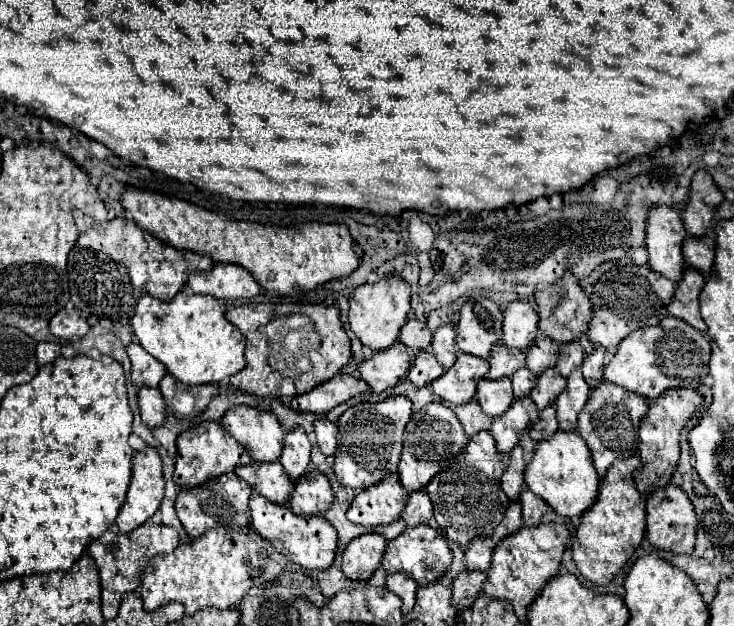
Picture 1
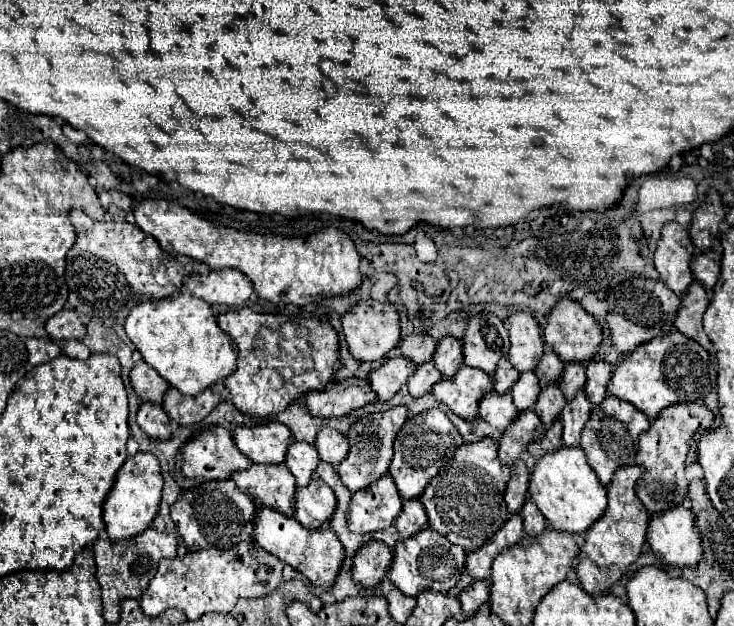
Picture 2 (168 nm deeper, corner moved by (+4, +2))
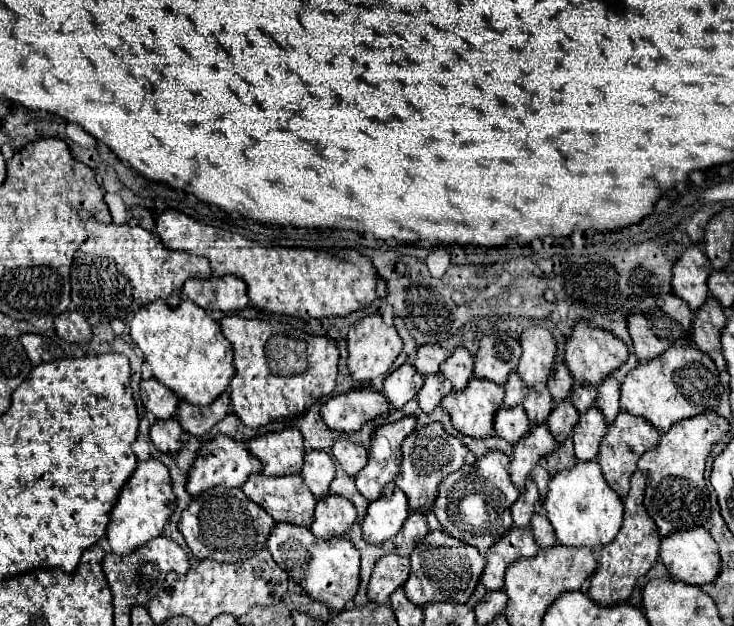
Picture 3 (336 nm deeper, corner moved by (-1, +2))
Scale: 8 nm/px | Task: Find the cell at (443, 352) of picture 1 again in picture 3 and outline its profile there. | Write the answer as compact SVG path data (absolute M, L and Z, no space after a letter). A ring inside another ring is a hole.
M459 347L455 353L441 365L441 375L451 381L455 391L463 391L473 377L473 357L467 349Z

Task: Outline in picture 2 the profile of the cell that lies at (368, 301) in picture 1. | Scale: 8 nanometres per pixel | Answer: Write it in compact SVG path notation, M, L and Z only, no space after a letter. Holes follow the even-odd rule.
M362 299L354 303L344 315L342 315L342 329L348 343L350 353L358 361L382 361L388 351L392 351L400 341L400 313L398 307L390 301L374 301L374 299Z

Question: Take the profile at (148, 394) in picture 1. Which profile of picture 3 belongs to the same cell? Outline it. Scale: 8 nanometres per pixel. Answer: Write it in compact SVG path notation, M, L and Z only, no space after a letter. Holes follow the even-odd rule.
M177 419L157 421L151 427L151 441L161 453L169 453L169 455L179 453L183 449L181 439L183 439L183 429L177 423Z

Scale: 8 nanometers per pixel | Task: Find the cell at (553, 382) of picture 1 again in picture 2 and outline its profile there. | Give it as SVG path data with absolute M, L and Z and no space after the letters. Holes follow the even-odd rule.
M552 383L542 389L542 393L534 405L534 413L540 417L544 427L548 427L548 423L552 423L552 419L556 419L560 415L560 411L564 409L564 401L566 399L564 399L558 383Z

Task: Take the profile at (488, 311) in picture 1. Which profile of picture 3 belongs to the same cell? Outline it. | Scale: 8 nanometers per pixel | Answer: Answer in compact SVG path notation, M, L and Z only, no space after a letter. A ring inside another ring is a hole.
M507 335L483 337L479 353L475 357L475 377L487 379L503 387L509 373L517 369L519 357L521 357L521 347L515 339Z

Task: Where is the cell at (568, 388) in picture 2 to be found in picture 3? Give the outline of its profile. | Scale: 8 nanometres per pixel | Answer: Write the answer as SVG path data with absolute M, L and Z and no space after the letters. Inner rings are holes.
M575 387L571 395L571 403L579 413L585 413L597 399L597 389L595 387Z

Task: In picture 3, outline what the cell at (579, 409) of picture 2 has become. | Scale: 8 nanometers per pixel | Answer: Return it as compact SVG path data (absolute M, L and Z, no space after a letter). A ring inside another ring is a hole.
M591 407L585 415L579 417L577 429L573 431L577 459L593 461L599 453L599 445L601 445L605 433L607 433L607 423L605 423L601 411L597 411L597 407Z

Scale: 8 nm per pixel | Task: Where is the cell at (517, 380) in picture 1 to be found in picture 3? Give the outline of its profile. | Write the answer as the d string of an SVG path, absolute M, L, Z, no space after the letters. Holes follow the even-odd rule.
M535 387L535 389L529 389L529 395L523 403L527 415L529 415L529 421L533 425L541 425L547 421L549 413L553 411L553 399L551 399L551 393L545 387Z

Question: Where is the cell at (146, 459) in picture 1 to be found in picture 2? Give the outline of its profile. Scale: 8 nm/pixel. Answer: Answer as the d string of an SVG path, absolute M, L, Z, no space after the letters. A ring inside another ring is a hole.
M136 453L134 457L126 459L104 503L104 523L106 523L108 537L114 541L120 541L120 539L128 539L142 533L158 513L162 485L164 485L164 479L160 475L160 463L152 453Z

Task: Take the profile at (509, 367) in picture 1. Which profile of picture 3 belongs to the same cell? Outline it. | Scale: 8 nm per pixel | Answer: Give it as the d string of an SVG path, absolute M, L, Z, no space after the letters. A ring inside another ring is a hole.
M517 373L509 375L509 381L505 383L503 389L505 389L505 407L509 407L509 409L521 405L527 397L527 391L529 391Z

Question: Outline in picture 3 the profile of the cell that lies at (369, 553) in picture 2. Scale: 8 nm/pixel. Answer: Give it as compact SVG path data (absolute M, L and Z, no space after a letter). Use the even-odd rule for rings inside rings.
M397 553L381 557L371 575L367 597L375 603L387 603L389 595L397 587L405 585L405 581L409 579L409 573L411 573L409 559L401 559L401 555Z

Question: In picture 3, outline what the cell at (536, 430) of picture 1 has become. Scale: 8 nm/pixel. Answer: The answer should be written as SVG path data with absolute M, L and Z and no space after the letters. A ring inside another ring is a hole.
M567 439L565 443L559 445L557 451L553 451L553 455L547 455L545 459L541 459L541 467L545 467L549 473L559 473L563 469L571 469L573 463L577 463L575 453L573 453L573 441Z

